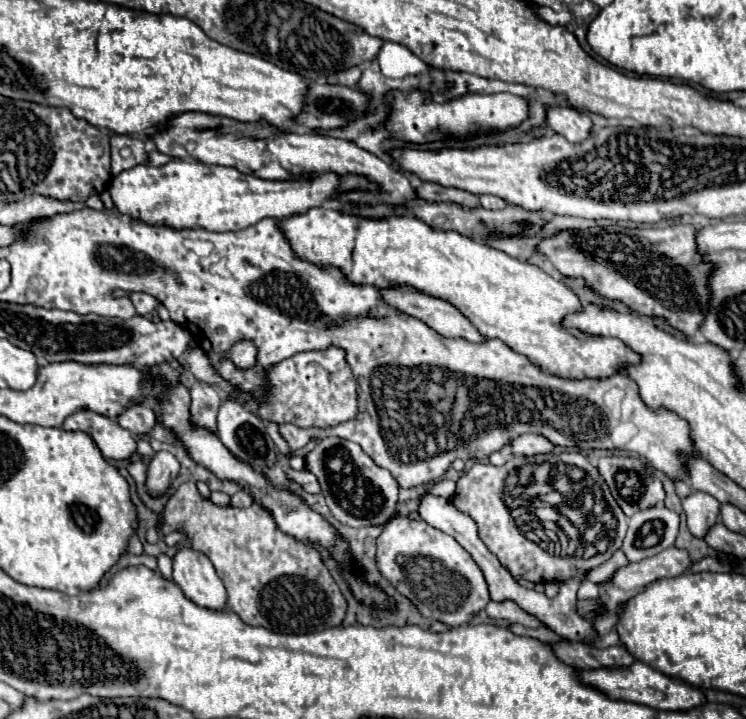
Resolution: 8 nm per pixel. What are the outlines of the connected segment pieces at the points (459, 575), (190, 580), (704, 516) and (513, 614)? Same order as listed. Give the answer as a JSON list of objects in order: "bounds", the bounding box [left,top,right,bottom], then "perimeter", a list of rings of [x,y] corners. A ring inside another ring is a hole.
[{"bounds":[376,516,490,628],"perimeter":[[[394,516],[378,536],[376,562],[382,576],[386,576],[400,594],[410,598],[422,616],[452,628],[468,624],[490,602],[486,580],[472,556],[460,548],[452,536],[422,520]]]},{"bounds":[172,548,226,610],"perimeter":[[[182,548],[172,562],[174,582],[182,588],[186,598],[208,610],[226,610],[226,588],[204,554],[192,548]]]},{"bounds":[682,492,720,538],"perimeter":[[[692,492],[682,500],[682,508],[686,512],[690,532],[698,538],[704,538],[708,528],[718,522],[720,502],[706,492]]]},{"bounds":[486,600,542,628],"perimeter":[[[506,600],[506,602],[490,602],[490,604],[486,606],[486,614],[488,614],[490,618],[494,618],[494,620],[510,620],[510,622],[518,622],[518,624],[522,624],[522,626],[532,626],[532,628],[542,626],[534,616],[522,612],[522,610],[520,610],[514,602],[510,602],[510,600]]]}]

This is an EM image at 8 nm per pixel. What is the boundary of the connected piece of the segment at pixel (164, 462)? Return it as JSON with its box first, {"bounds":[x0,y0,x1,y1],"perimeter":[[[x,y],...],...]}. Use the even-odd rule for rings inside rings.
{"bounds":[146,450,180,494],"perimeter":[[[160,450],[152,456],[148,464],[146,488],[150,490],[150,494],[162,494],[168,490],[170,482],[178,476],[178,472],[180,472],[180,462],[176,460],[176,456],[172,456],[166,450]]]}

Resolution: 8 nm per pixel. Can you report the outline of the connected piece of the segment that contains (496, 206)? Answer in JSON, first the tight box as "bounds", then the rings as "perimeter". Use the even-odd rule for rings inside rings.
{"bounds":[480,194,508,210],"perimeter":[[[490,194],[480,196],[480,204],[482,204],[486,210],[500,210],[500,208],[506,208],[506,206],[508,206],[504,200],[500,200],[498,196],[490,196]]]}

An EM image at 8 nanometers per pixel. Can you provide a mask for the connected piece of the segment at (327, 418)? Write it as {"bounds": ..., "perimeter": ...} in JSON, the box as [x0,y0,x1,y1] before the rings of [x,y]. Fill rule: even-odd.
{"bounds":[240,346,358,428],"perimeter":[[[330,346],[326,350],[302,352],[288,360],[282,360],[278,366],[268,370],[268,380],[274,388],[272,394],[268,394],[266,402],[260,402],[254,394],[246,392],[242,392],[240,398],[252,412],[256,412],[264,420],[276,424],[292,422],[300,428],[326,428],[352,420],[358,412],[356,382],[340,348]]]}

